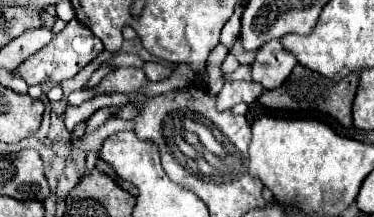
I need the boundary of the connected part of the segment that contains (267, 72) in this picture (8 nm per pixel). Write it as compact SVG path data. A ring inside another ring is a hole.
M275 39L257 51L257 59L253 63L253 81L261 83L265 89L275 89L289 77L295 65L297 59L281 47L279 39Z

